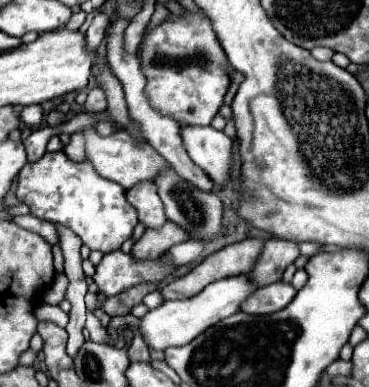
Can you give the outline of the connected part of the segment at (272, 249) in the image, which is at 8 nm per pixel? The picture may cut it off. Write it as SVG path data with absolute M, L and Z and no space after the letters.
M271 237L253 271L251 271L251 277L263 287L267 283L275 283L275 281L281 281L283 277L283 271L287 269L287 265L291 265L295 259L299 257L299 247L295 241L291 239L279 239L279 237Z

